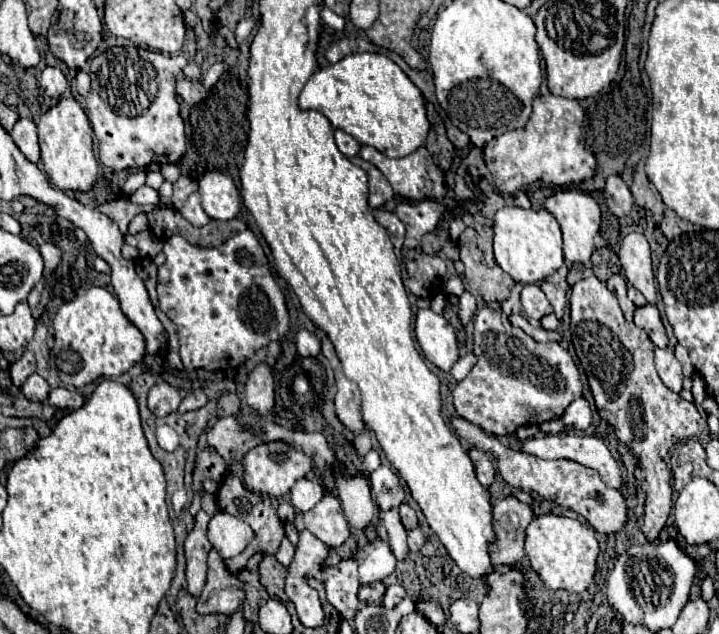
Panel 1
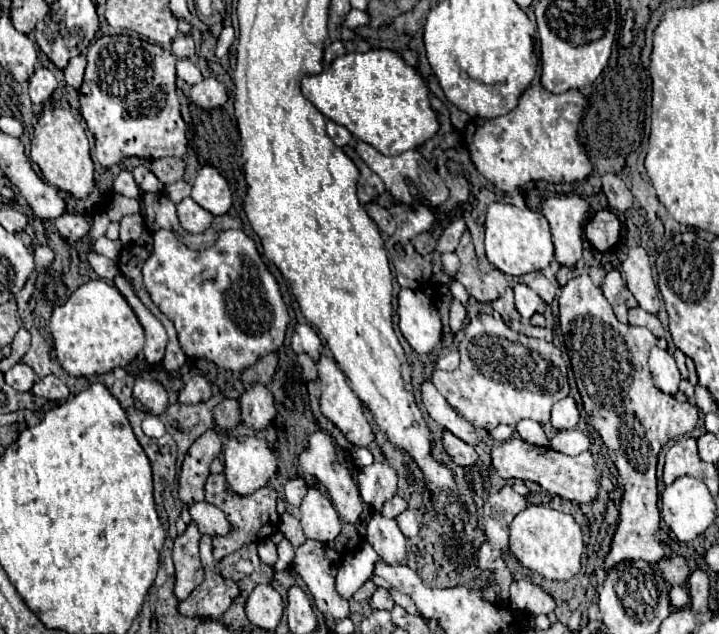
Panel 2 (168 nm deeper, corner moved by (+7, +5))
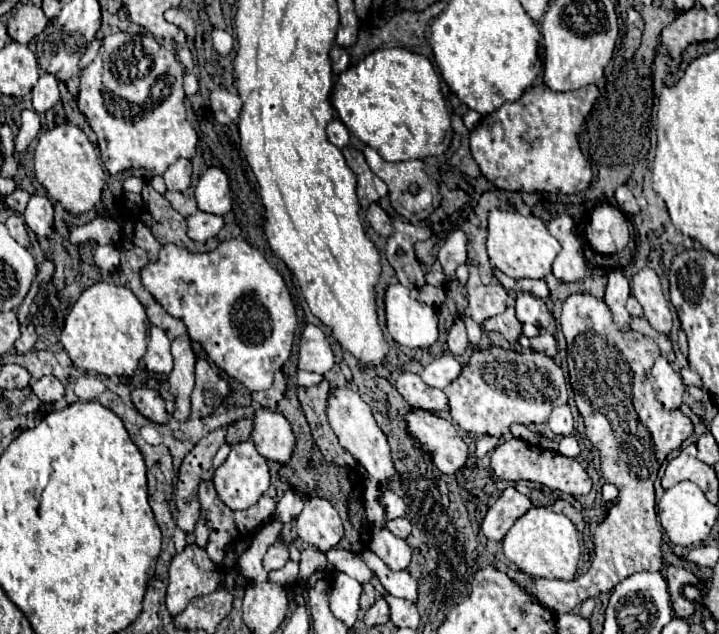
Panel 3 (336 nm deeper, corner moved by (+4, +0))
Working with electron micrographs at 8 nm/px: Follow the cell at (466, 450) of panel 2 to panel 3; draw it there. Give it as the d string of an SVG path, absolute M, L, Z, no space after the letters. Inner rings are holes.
M410 407L404 413L408 435L420 443L422 451L432 457L440 473L456 473L468 459L468 445L458 437L452 421L446 417Z

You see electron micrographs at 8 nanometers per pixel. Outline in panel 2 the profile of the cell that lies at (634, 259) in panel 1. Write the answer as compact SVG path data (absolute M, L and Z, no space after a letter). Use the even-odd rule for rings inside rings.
M641 246L629 248L629 254L621 266L623 266L623 276L627 280L627 286L629 286L631 294L635 296L635 300L639 302L639 306L651 314L657 314L659 292L653 282L647 252Z

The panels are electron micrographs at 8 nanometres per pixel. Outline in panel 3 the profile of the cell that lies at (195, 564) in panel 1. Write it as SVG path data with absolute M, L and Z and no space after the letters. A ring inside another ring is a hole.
M188 545L182 553L174 555L170 569L168 569L168 593L166 593L166 607L172 617L182 613L186 605L200 595L208 595L220 587L220 569L212 565L208 553L200 549L198 545Z

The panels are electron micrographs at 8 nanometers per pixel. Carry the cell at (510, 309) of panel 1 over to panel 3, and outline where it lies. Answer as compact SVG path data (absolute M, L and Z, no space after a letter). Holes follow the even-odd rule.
M508 307L504 313L500 313L500 315L492 317L492 319L488 319L488 321L484 323L484 329L486 329L486 331L496 331L496 333L500 333L510 345L514 345L514 343L518 341L520 333L522 333L522 325L520 325L520 321L516 319L514 307Z

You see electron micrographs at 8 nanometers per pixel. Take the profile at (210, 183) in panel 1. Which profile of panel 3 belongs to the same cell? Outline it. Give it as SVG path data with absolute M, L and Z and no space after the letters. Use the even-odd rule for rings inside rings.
M218 167L206 169L195 187L194 198L200 211L226 215L232 209L232 195L226 173Z

